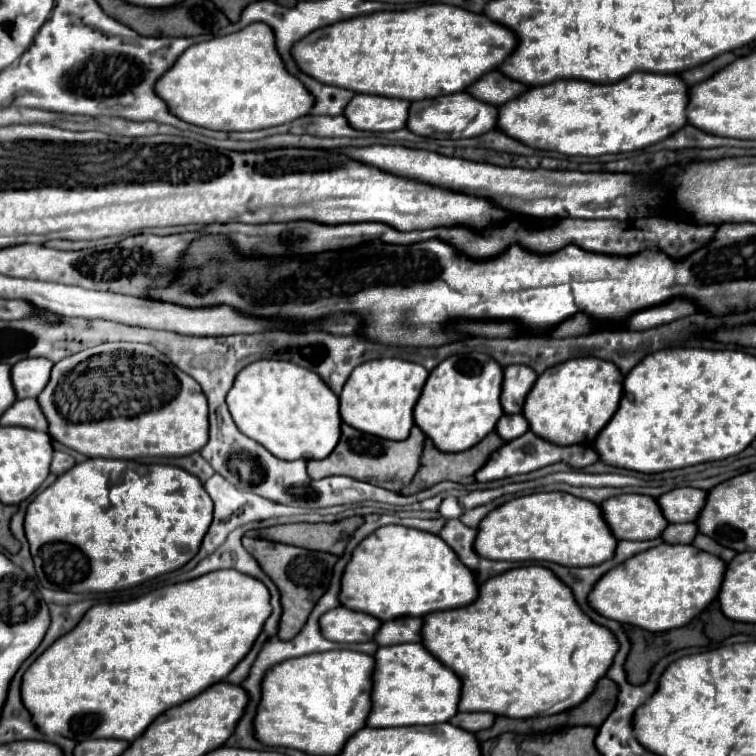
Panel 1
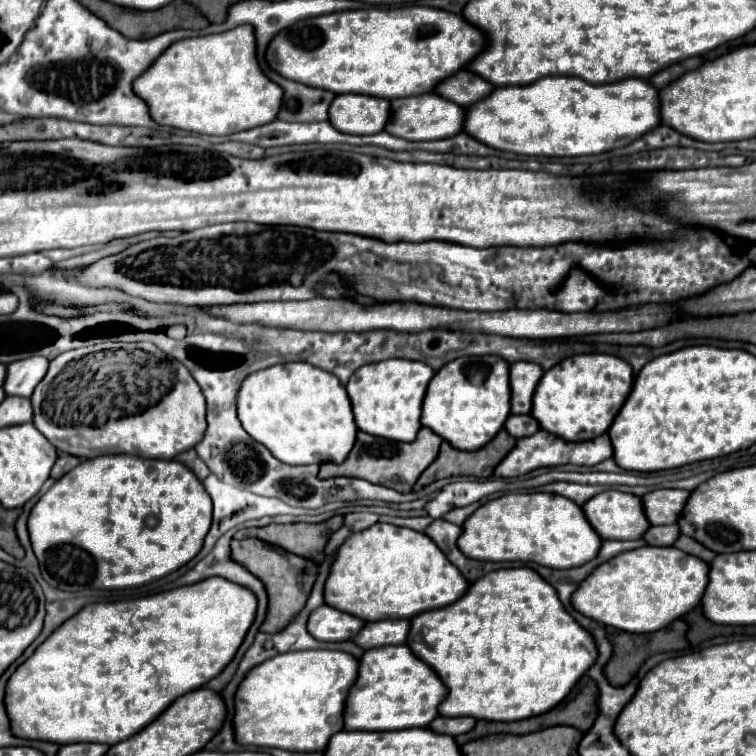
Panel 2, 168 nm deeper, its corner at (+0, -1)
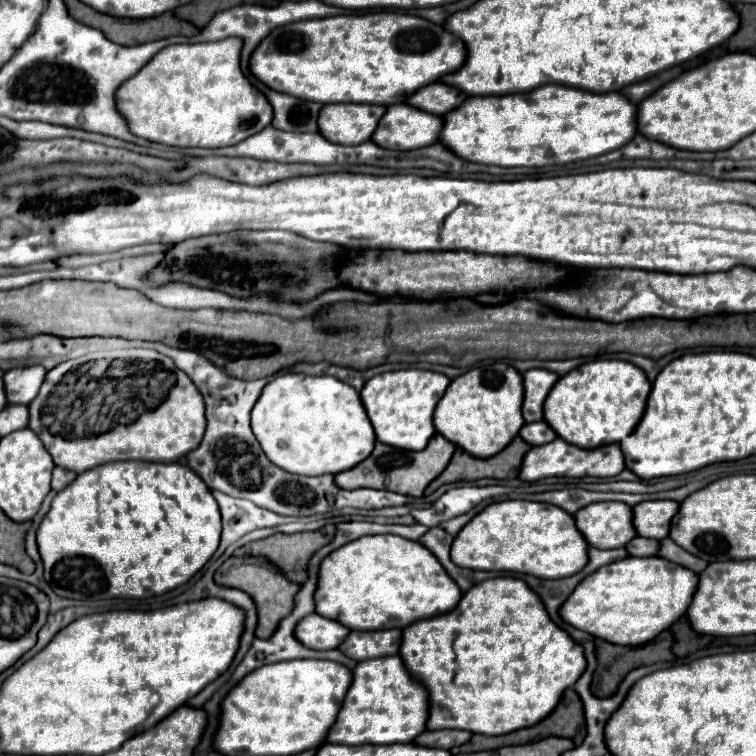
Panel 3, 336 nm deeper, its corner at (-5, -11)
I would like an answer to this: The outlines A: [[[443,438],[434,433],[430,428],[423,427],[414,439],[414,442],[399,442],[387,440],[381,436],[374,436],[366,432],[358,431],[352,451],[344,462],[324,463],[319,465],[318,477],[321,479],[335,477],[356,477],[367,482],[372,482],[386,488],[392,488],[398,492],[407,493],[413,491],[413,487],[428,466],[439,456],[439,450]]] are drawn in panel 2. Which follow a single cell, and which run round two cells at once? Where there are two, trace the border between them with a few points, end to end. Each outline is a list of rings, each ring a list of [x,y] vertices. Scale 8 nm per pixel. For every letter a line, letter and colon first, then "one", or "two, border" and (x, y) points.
A: one

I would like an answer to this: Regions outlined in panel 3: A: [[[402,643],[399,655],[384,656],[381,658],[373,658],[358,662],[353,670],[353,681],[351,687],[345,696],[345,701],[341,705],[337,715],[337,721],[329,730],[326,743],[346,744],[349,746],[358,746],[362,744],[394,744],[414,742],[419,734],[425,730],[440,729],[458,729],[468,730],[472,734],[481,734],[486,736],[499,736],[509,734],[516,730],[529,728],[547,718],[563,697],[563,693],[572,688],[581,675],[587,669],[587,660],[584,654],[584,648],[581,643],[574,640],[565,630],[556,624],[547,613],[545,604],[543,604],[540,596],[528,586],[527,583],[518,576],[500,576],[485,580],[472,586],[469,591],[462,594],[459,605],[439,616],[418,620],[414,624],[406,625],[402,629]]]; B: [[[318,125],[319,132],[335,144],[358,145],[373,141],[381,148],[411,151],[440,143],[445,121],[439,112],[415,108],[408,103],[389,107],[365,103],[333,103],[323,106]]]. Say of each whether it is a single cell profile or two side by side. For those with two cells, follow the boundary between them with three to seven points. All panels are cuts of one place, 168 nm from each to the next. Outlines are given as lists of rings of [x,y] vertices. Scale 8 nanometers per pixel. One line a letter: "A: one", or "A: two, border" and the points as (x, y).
A: two, border (398, 656), (428, 692), (427, 729)
B: two, border (387, 107), (378, 124), (370, 140)

